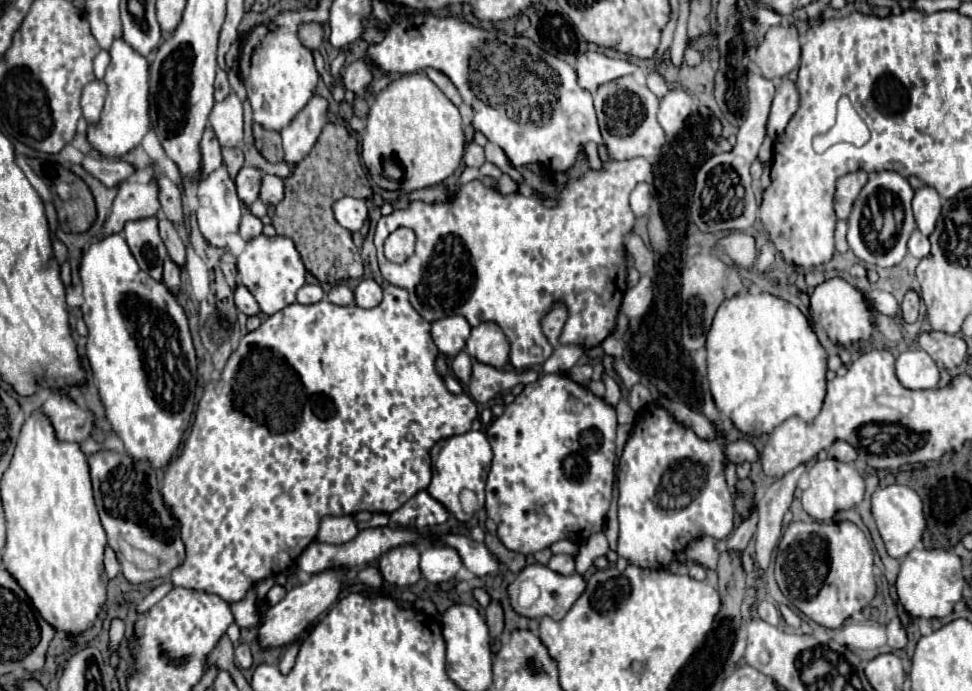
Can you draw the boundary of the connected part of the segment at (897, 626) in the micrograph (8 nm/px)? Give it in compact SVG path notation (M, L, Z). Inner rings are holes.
M893 618L893 620L887 624L887 644L889 644L893 650L907 646L907 634L905 634L905 628L901 626L899 618Z

